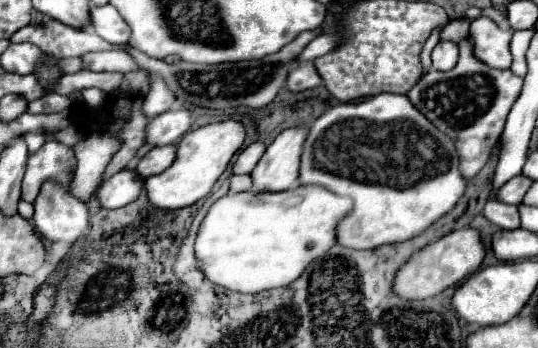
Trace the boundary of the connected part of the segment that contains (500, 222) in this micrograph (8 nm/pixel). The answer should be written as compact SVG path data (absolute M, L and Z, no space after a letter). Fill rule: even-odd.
M489 198L483 214L491 224L495 224L499 228L505 228L505 230L513 230L513 228L519 228L519 222L521 222L517 210L519 210L517 206L507 206L499 200Z

